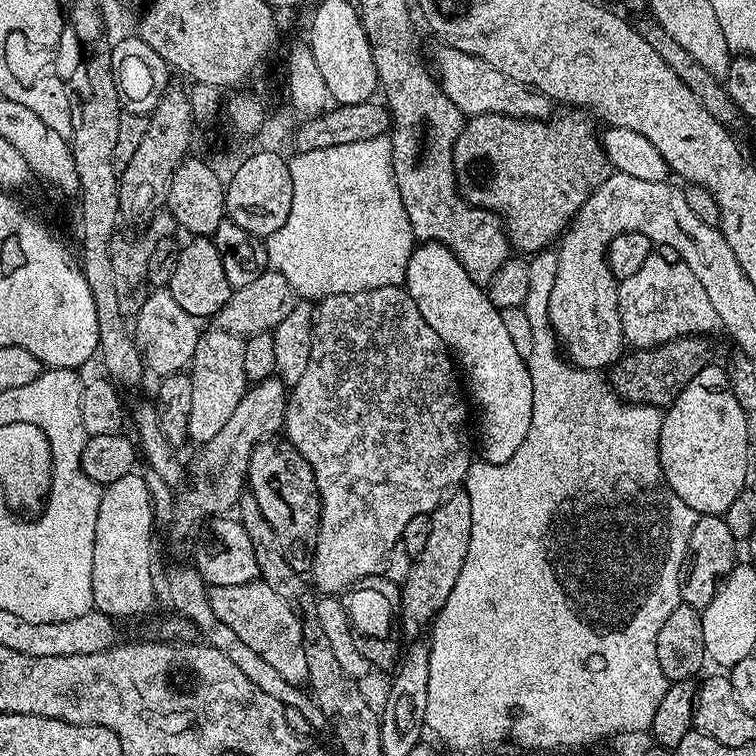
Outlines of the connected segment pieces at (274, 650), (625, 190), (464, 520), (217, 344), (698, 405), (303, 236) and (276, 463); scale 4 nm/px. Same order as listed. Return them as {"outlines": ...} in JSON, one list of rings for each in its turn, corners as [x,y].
{"outlines":[[[[257,578],[238,586],[209,587],[208,601],[210,610],[216,617],[234,630],[254,654],[262,654],[266,662],[290,684],[303,685],[308,678],[306,670],[306,650],[302,642],[302,630],[296,613],[270,590],[270,586]]],[[[613,171],[598,190],[589,194],[559,237],[556,273],[548,289],[548,320],[567,359],[577,368],[604,370],[626,352],[618,306],[620,289],[608,265],[610,242],[623,232],[646,234],[653,245],[668,244],[674,249],[688,248],[696,240],[692,228],[701,227],[698,217],[690,210],[683,191],[666,183],[663,179],[646,181]]],[[[453,490],[445,496],[444,501],[428,516],[430,522],[430,538],[422,554],[412,561],[409,577],[400,589],[398,616],[402,621],[402,632],[419,637],[420,631],[427,629],[432,621],[446,606],[446,598],[450,598],[450,590],[454,590],[454,582],[458,582],[458,574],[462,574],[462,566],[466,562],[466,554],[470,550],[470,498],[463,490]]],[[[213,327],[213,332],[205,331],[192,355],[190,375],[192,393],[190,394],[190,422],[188,423],[188,440],[197,444],[210,442],[222,426],[226,426],[230,414],[242,402],[245,392],[250,387],[244,369],[245,341],[234,333]]],[[[723,367],[704,368],[663,413],[660,465],[668,489],[700,516],[723,516],[748,480],[749,413],[738,406]]],[[[387,135],[366,138],[362,142],[346,142],[340,146],[326,146],[309,152],[296,152],[288,160],[290,178],[294,182],[294,202],[290,206],[290,218],[282,222],[282,230],[267,237],[268,262],[270,268],[286,278],[289,289],[296,292],[300,298],[323,298],[334,294],[350,294],[361,292],[367,288],[381,288],[382,286],[403,285],[406,278],[408,259],[412,257],[414,237],[410,230],[410,218],[406,218],[406,210],[402,206],[402,198],[398,194],[398,186],[394,182],[392,173],[392,141]]],[[[287,442],[259,444],[252,452],[248,467],[247,487],[262,510],[262,518],[270,524],[276,535],[282,558],[304,574],[309,571],[312,556],[316,553],[316,539],[320,533],[320,498],[312,468]]]]}

